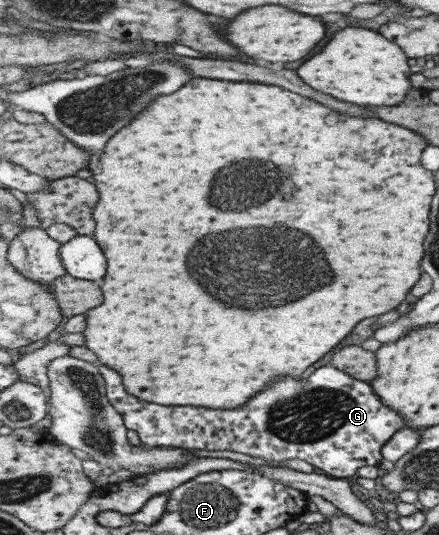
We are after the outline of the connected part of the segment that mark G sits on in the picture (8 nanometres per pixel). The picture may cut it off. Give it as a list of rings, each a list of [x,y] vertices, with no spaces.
[[[330,364],[317,369],[311,376],[304,376],[303,380],[292,376],[281,378],[281,382],[273,382],[269,390],[263,390],[253,398],[253,402],[239,406],[237,410],[147,403],[127,392],[121,373],[111,370],[107,365],[99,367],[109,386],[109,402],[123,414],[128,430],[136,431],[142,443],[151,447],[231,451],[276,463],[300,459],[331,477],[347,478],[353,476],[362,466],[376,467],[384,459],[384,446],[392,440],[395,433],[407,427],[407,419],[389,407],[389,404],[385,404],[381,396],[377,395],[373,384],[364,379],[353,378],[347,371]]]

